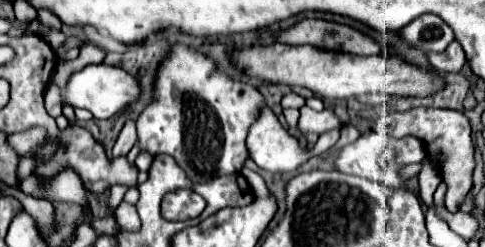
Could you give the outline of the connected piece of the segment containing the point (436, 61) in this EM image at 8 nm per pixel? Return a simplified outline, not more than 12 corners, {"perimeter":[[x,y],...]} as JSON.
{"perimeter":[[457,41],[427,59],[439,71],[461,71],[465,53]]}

